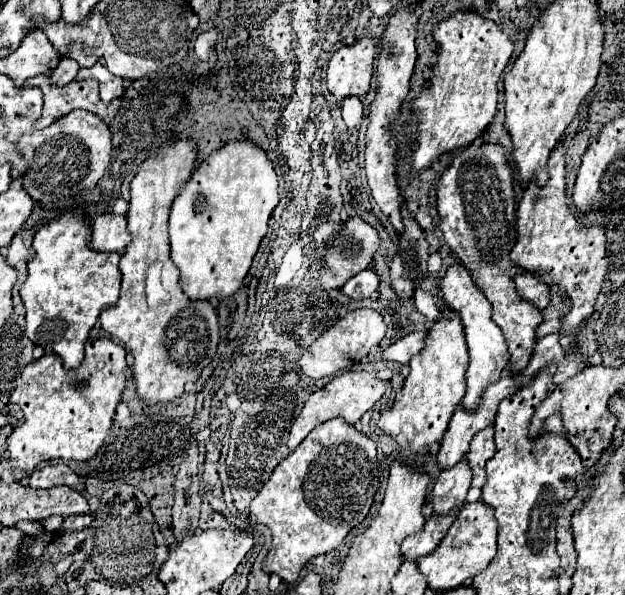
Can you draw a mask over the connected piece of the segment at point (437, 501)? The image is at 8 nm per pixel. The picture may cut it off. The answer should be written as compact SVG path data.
M467 460L459 462L449 470L443 470L431 492L433 514L449 514L453 508L463 506L469 486L471 486L471 470Z

